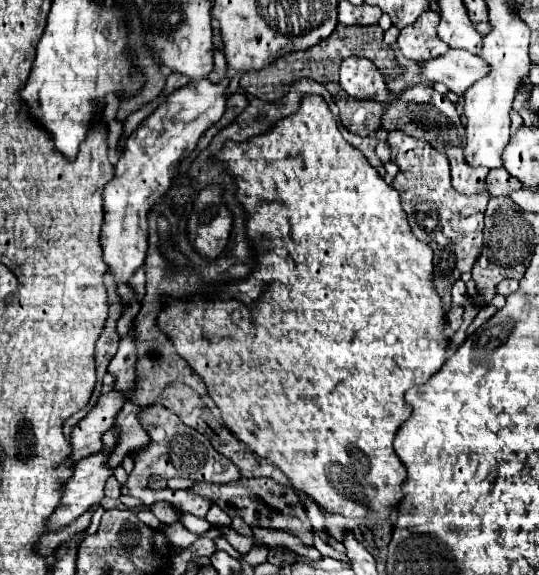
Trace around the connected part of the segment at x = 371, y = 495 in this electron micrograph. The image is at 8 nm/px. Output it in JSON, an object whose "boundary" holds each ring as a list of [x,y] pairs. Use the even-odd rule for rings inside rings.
{"boundary":[[[319,95],[303,97],[299,111],[275,123],[275,129],[271,129],[271,133],[263,137],[253,137],[253,141],[245,143],[229,141],[217,159],[221,161],[225,171],[237,179],[237,197],[251,197],[247,229],[259,263],[249,279],[223,285],[221,289],[217,289],[217,293],[209,297],[195,297],[193,301],[167,301],[167,309],[163,309],[163,313],[159,315],[159,329],[167,337],[171,337],[177,353],[191,365],[191,369],[195,369],[197,375],[201,375],[207,385],[209,397],[215,401],[225,425],[237,439],[241,439],[255,455],[279,467],[287,475],[291,485],[299,493],[315,501],[323,511],[339,513],[353,519],[367,519],[381,527],[381,523],[389,519],[391,511],[403,501],[401,485],[407,472],[393,449],[397,429],[411,415],[411,407],[405,401],[403,393],[413,385],[425,383],[443,367],[445,349],[449,343],[445,335],[445,309],[433,283],[433,251],[427,243],[415,239],[407,223],[407,215],[401,209],[399,193],[381,179],[381,175],[369,165],[361,151],[357,151],[343,139],[337,121],[333,119],[325,99]],[[263,243],[269,243],[271,247],[265,249],[261,247]],[[257,285],[263,287],[263,291],[257,299],[249,299],[243,293],[245,287],[251,289]]]}

